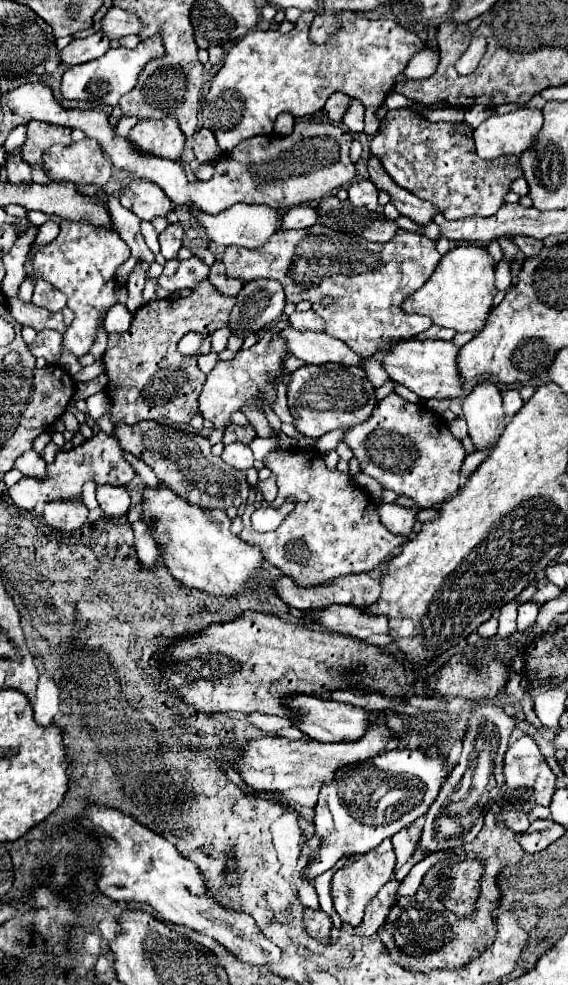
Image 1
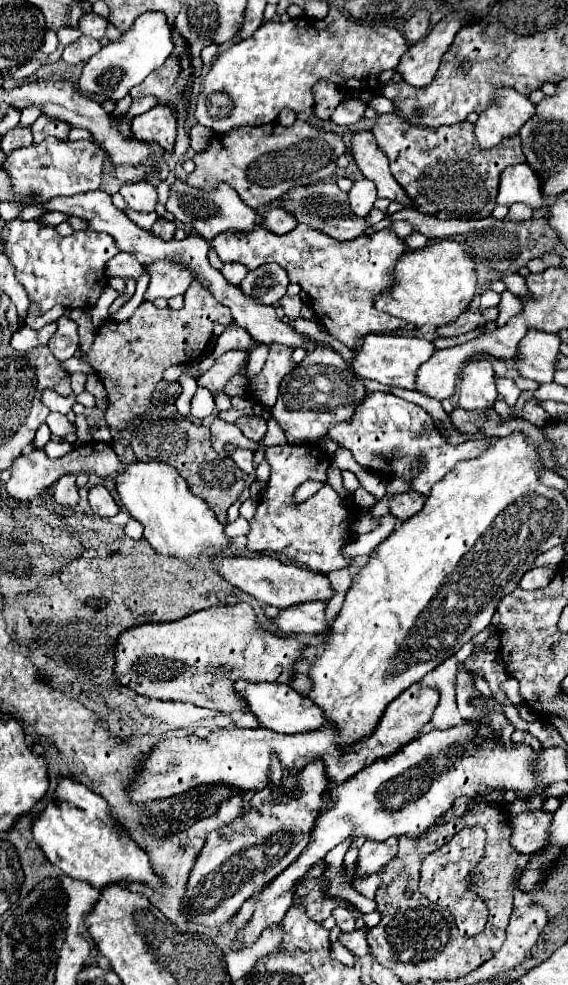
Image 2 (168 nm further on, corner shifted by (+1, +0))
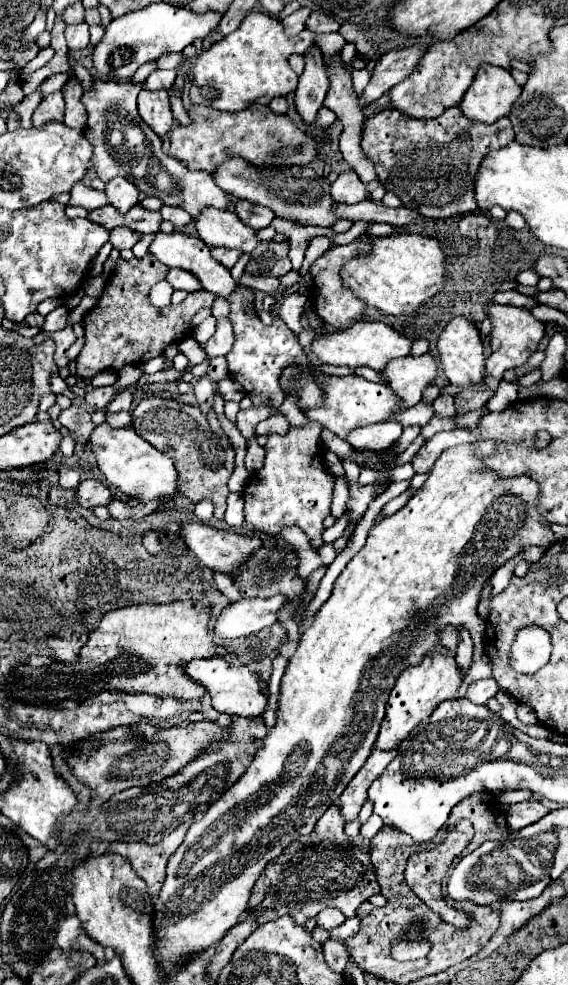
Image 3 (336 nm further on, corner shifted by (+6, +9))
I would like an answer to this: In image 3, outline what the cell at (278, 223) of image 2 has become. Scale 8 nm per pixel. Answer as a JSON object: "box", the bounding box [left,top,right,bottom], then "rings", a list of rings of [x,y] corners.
{"box":[236,202,274,230],"rings":[[[236,202],[236,214],[240,216],[240,220],[244,220],[244,224],[256,230],[270,226],[270,222],[274,220],[274,212],[270,208],[248,202]]]}

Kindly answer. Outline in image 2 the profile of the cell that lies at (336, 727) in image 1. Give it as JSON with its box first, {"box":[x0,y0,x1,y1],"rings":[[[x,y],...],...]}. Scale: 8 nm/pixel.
{"box":[235,681,327,733],"rings":[[[235,681],[235,691],[237,695],[243,697],[249,713],[255,715],[255,719],[259,721],[261,727],[277,731],[277,733],[305,733],[305,731],[315,731],[327,725],[327,719],[323,715],[321,709],[317,709],[317,705],[313,705],[313,701],[309,701],[307,697],[299,695],[297,691],[293,691],[289,685],[283,683],[249,683],[249,681]]]}

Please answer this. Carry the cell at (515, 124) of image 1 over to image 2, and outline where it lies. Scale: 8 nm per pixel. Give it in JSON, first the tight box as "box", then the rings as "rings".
{"box":[475,89,535,149],"rings":[[[497,89],[493,103],[479,113],[475,123],[475,137],[481,149],[491,149],[493,145],[499,145],[501,139],[517,135],[533,113],[535,105],[527,95],[521,95],[515,89]]]}

